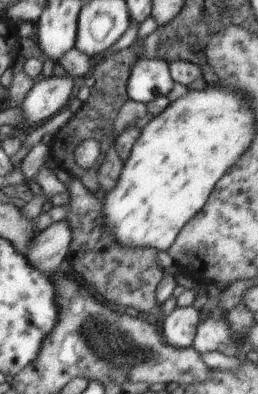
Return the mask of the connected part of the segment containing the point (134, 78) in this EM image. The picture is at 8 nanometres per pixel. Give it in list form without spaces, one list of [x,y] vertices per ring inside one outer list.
[[[138,58],[130,68],[128,98],[146,104],[157,96],[166,96],[174,88],[169,64],[164,58]]]

